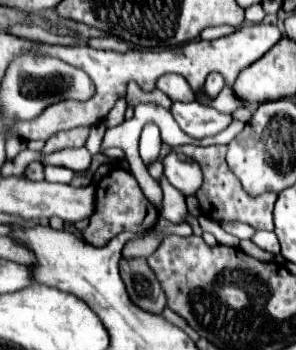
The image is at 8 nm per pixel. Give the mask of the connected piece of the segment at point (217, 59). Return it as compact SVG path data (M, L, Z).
M258 23L258 25L242 25L236 33L214 39L214 41L194 41L194 43L184 43L180 47L172 47L166 51L126 51L126 53L118 53L118 51L98 51L92 49L88 45L72 45L72 47L64 47L64 45L46 45L46 53L64 59L66 63L72 63L80 69L84 69L92 81L96 83L96 95L86 101L86 103L78 103L78 101L62 101L56 103L52 107L48 107L38 119L30 121L30 123L20 123L16 127L18 137L30 141L30 139L42 139L46 141L48 137L52 137L58 131L66 131L66 129L74 129L74 127L92 127L96 123L100 123L110 109L114 107L114 103L126 95L126 87L130 81L136 81L138 87L142 91L154 91L156 89L156 81L158 77L166 75L166 73L176 73L182 75L188 85L198 91L208 73L220 73L226 81L226 85L232 85L234 79L238 77L238 73L252 65L256 59L260 59L260 55L264 55L268 49L272 49L274 43L278 43L280 39L280 31L276 25L266 25L266 23Z

